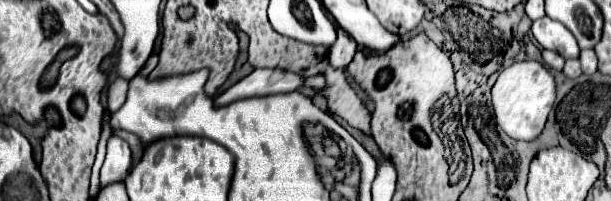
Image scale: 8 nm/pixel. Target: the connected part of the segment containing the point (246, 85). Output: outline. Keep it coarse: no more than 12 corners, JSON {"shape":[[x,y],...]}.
{"shape":[[255,69],[215,97],[215,105],[235,99],[323,91],[323,75],[301,77],[285,69]]}

